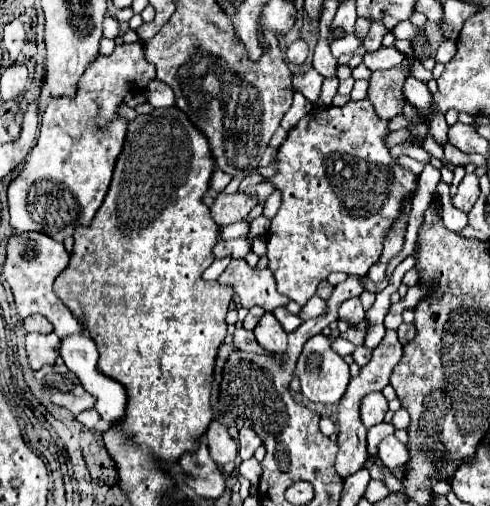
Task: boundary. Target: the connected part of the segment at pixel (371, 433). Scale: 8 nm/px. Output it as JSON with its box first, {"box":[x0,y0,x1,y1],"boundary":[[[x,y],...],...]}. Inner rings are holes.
{"box":[367,423,395,467],"boundary":[[[379,423],[379,425],[375,425],[375,427],[371,427],[367,431],[367,453],[369,453],[369,457],[375,457],[376,464],[379,467],[382,467],[383,463],[379,459],[379,455],[377,455],[377,445],[379,445],[379,441],[383,441],[393,431],[395,429],[393,429],[391,423]]]}

